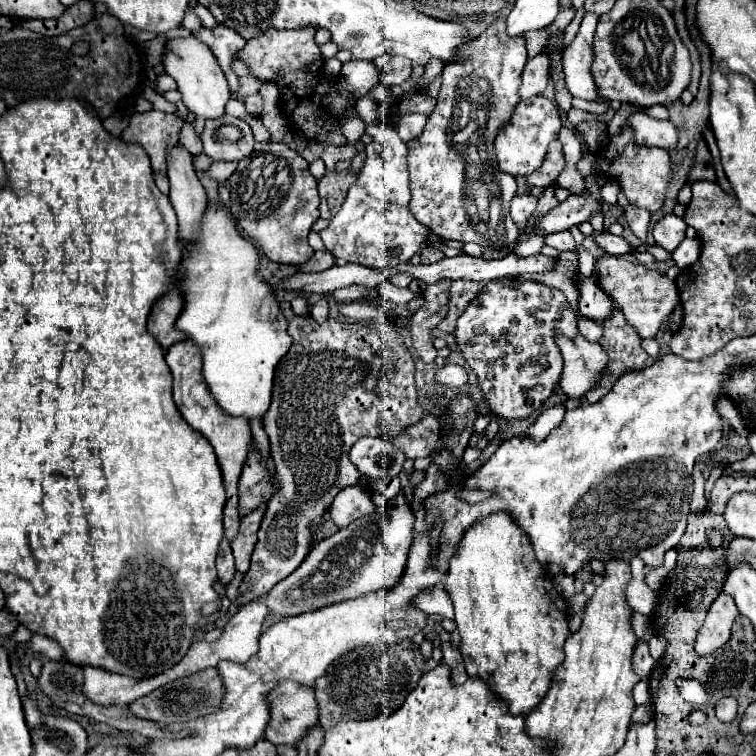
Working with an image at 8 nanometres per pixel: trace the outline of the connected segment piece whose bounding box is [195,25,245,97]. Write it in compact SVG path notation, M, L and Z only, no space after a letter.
M217 25L215 29L201 29L195 31L195 37L199 41L203 41L211 53L217 57L227 81L229 81L229 89L233 97L239 97L239 77L235 75L235 71L231 69L233 61L237 59L237 53L245 47L245 39L239 33L233 33L233 29L225 27L225 25Z

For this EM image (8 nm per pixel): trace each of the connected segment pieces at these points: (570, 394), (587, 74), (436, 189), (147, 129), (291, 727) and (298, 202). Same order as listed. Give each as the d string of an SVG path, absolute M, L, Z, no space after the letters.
M557 335L557 345L565 363L561 389L567 399L583 399L587 391L599 385L601 373L605 373L605 351L599 343L591 343L581 335L575 339Z
M585 13L583 23L571 45L565 47L563 53L563 73L567 81L567 89L573 97L581 97L587 101L597 101L597 87L591 77L591 61L593 61L593 35L597 27L597 13Z
M495 19L485 33L461 45L461 61L449 61L449 65L443 67L443 85L437 95L437 107L429 115L425 131L407 143L411 211L417 221L443 239L503 249L519 237L519 229L509 217L509 203L517 195L517 181L513 175L497 169L493 141L519 103L517 89L521 85L521 71L525 63L525 39L509 37L505 33L505 19Z
M161 111L133 113L121 139L125 143L141 145L147 151L155 173L167 173L167 151L177 145L183 123L185 121L177 115Z
M283 681L271 695L271 721L265 739L273 745L295 747L311 727L319 725L319 705L313 689Z
M257 143L255 151L241 159L229 177L231 215L243 233L261 247L265 257L275 263L303 265L313 257L307 243L311 225L319 219L317 179L309 173L309 163L285 143Z

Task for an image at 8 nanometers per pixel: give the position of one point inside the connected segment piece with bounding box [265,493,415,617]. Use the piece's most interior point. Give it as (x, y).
(369, 555)

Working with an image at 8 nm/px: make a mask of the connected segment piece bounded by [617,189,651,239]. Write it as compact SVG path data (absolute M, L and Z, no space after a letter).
M620 189L618 194L617 205L623 209L625 219L627 219L629 227L633 229L633 233L635 233L639 239L645 239L645 237L647 237L647 229L649 229L649 221L651 221L651 211L631 205L631 203L625 199L625 194L622 189Z

